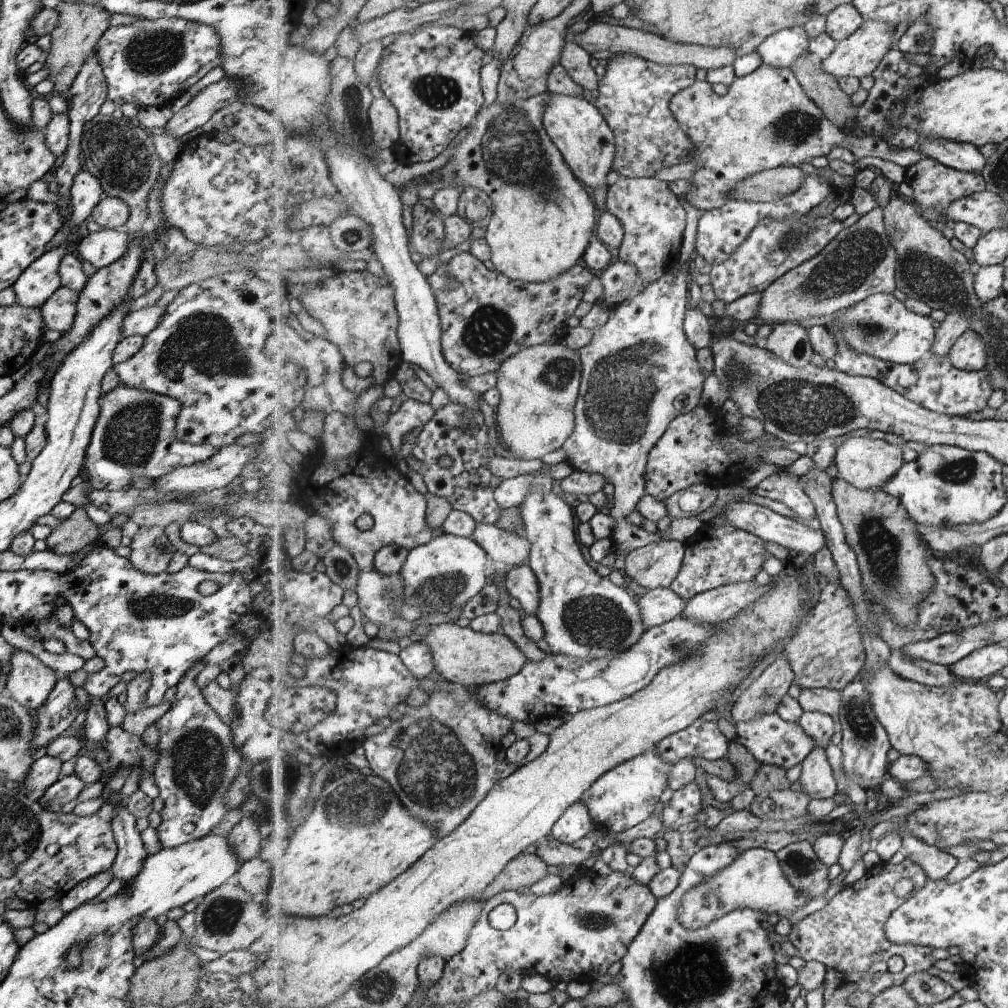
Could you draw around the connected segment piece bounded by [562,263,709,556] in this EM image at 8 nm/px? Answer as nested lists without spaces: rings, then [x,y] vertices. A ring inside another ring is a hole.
[[[690,263],[679,264],[667,271],[657,282],[649,286],[630,303],[614,305],[610,321],[598,329],[592,330],[592,339],[588,345],[579,349],[583,365],[580,397],[576,402],[576,429],[565,441],[566,461],[575,470],[597,473],[604,476],[606,482],[614,487],[613,508],[609,512],[617,519],[613,540],[614,552],[626,556],[635,549],[663,539],[661,534],[650,533],[639,525],[627,522],[627,514],[636,510],[637,503],[645,496],[648,489],[648,458],[651,449],[664,436],[673,421],[681,415],[692,413],[701,402],[703,382],[709,375],[699,367],[697,348],[684,329],[689,282],[693,272]]]

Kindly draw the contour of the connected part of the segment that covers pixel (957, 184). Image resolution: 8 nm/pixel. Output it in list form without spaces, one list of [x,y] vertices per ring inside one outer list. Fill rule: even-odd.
[[[923,157],[923,159],[907,167],[903,180],[904,189],[913,195],[914,202],[920,210],[935,209],[942,213],[957,199],[985,191],[987,188],[985,177],[981,173],[958,171],[931,157]]]

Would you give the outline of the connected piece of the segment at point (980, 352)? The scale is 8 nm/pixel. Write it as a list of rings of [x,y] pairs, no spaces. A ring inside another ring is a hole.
[[[967,330],[959,337],[948,354],[953,364],[960,369],[978,371],[989,366],[989,350],[977,331]]]

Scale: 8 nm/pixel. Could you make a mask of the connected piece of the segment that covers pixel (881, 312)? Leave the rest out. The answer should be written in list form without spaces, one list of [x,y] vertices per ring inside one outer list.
[[[887,292],[856,303],[848,312],[835,318],[833,324],[844,328],[844,337],[850,347],[901,365],[920,361],[936,342],[933,318],[912,312],[903,301]]]

